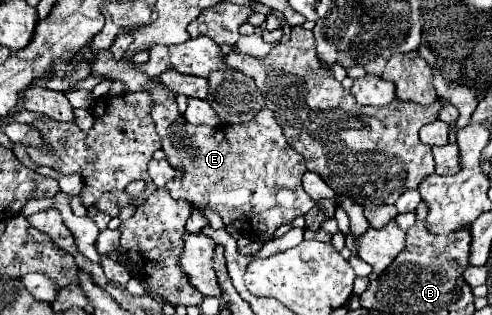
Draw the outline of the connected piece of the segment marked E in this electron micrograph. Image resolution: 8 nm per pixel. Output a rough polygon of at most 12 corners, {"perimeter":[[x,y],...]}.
{"perimeter":[[132,60],[96,74],[150,92],[170,196],[214,208],[244,236],[314,206],[304,160],[268,108],[194,126],[176,94]]}

